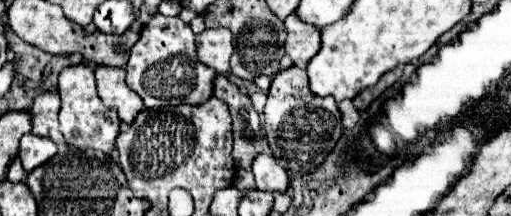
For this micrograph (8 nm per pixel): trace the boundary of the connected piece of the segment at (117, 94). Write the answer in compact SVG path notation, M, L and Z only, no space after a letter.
M98 65L96 69L96 83L98 83L98 95L108 107L116 107L122 121L132 123L134 117L144 109L142 99L138 93L134 93L124 79L122 67L106 67Z

